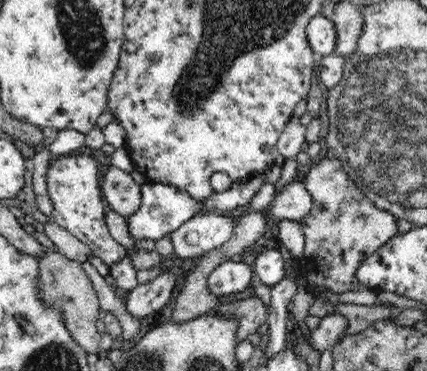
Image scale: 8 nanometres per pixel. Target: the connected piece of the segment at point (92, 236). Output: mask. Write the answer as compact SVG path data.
M66 155L66 157L52 161L46 183L48 183L50 199L54 203L52 221L58 223L60 227L64 227L66 231L70 231L82 243L86 243L90 247L92 255L100 257L108 267L112 267L114 263L122 261L128 255L128 249L124 245L120 245L108 229L108 223L106 223L108 207L104 203L104 195L100 189L98 167L100 167L100 163L88 155Z

